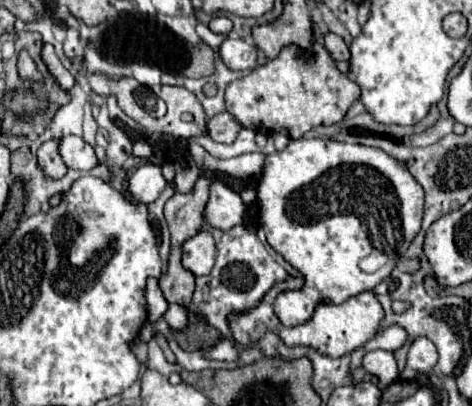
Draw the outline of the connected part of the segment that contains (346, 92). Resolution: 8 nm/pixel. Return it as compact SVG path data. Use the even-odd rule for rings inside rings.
M317 41L311 51L313 59L305 59L299 47L285 47L275 59L229 83L225 89L225 109L243 129L285 133L291 139L303 137L313 127L339 123L359 99L359 85L339 73L331 55Z

